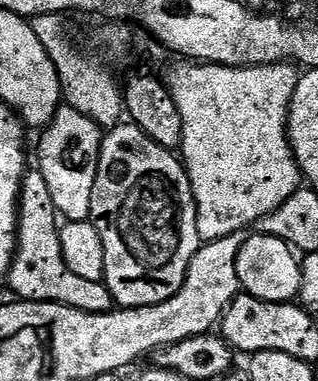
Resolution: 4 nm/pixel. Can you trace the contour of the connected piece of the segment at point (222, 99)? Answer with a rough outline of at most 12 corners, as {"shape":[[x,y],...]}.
{"shape":[[180,61],[182,162],[204,243],[302,186],[291,63]]}

